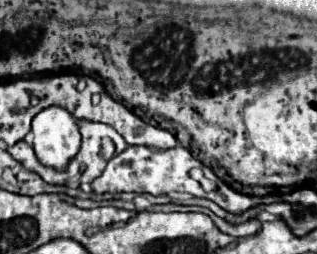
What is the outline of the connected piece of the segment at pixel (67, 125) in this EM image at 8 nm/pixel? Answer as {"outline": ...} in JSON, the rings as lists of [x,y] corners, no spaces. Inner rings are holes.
{"outline":[[[44,108],[32,120],[32,148],[44,166],[66,170],[72,158],[80,152],[82,136],[74,116],[60,108]]]}

